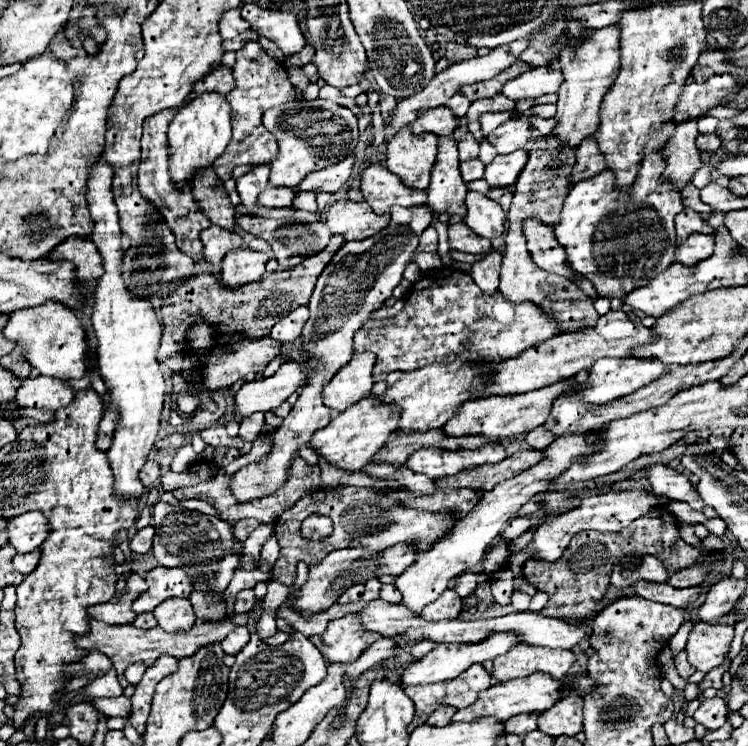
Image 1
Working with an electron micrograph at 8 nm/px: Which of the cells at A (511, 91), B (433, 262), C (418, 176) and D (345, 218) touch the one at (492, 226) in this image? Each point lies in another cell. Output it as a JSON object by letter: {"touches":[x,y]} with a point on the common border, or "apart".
{"A":"apart","B":"apart","C":"apart","D":"apart"}

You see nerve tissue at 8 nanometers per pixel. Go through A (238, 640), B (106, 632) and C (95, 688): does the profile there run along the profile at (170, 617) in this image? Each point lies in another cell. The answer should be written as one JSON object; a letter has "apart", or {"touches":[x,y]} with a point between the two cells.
{"A":"apart","B":{"touches":[176,631]},"C":"apart"}

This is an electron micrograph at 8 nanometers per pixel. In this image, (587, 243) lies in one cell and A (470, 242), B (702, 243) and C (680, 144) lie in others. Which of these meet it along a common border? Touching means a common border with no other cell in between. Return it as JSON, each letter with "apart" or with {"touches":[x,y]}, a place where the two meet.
{"A":"apart","B":{"touches":[675,252]},"C":{"touches":[663,172]}}

